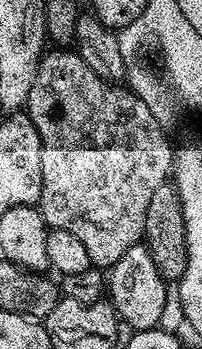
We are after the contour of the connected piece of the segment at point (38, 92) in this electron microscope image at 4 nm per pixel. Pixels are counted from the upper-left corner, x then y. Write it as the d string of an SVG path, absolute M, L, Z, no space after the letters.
M77 51L58 52L62 53L47 52L39 61L36 83L32 83L32 91L28 91L28 99L24 106L26 116L30 118L30 122L34 124L42 140L42 150L40 151L42 190L36 208L50 229L68 231L72 235L76 235L76 239L80 239L80 243L84 243L84 248L88 250L91 266L106 271L111 265L118 262L120 255L124 255L124 251L128 251L128 247L139 244L143 240L148 203L151 202L156 189L167 184L174 168L176 149L175 146L170 146L170 141L166 138L167 130L158 122L156 115L152 115L152 111L148 111L148 103L144 103L144 99L137 97L125 84L105 81L100 75L96 75L96 71L92 71L92 67L88 67L88 63L84 63L84 59L80 59Z

